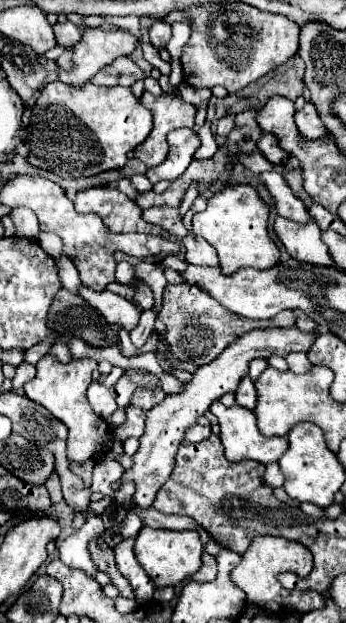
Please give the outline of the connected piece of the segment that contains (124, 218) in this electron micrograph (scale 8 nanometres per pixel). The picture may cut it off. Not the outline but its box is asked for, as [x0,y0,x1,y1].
[74,187,178,241]

